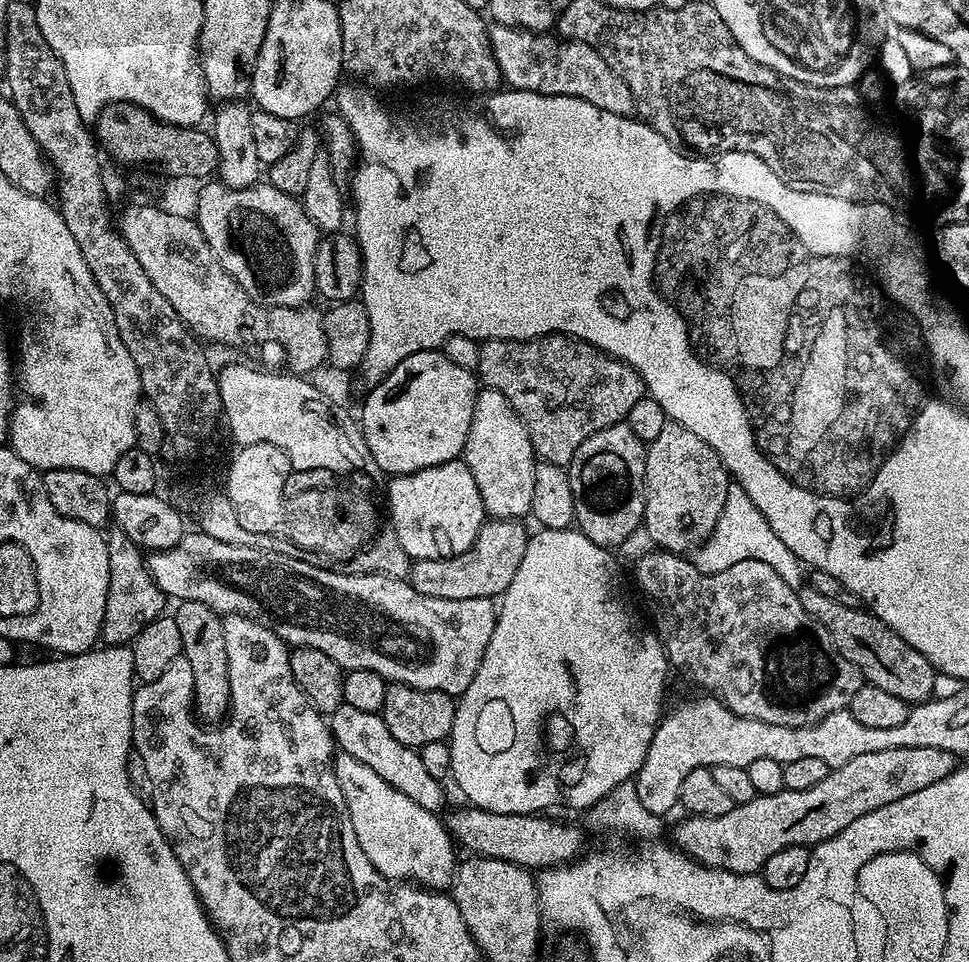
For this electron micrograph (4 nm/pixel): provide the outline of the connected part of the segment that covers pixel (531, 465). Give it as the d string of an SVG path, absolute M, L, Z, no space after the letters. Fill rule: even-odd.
M481 387L477 391L474 418L470 422L462 459L470 474L474 474L478 494L482 494L482 506L491 519L520 520L531 513L537 461L526 426L518 418L514 406L510 406L498 390Z

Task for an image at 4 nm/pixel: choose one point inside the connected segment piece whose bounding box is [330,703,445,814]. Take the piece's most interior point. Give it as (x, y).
(364, 736)

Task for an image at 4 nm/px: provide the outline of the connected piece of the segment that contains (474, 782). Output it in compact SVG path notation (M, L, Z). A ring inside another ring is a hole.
M575 527L540 528L529 535L526 554L522 554L522 566L518 566L518 574L514 574L514 582L510 582L510 586L504 591L504 595L499 601L494 634L490 634L490 642L486 646L486 654L482 654L482 662L474 674L474 682L470 682L470 686L466 686L466 690L459 696L456 713L454 714L454 726L452 727L452 735L450 737L450 747L452 749L451 779L453 781L456 780L457 786L464 791L464 796L468 799L465 801L471 807L481 808L494 814L518 814L520 817L543 813L545 810L548 810L544 808L552 808L555 804L569 804L572 808L585 808L585 810L588 810L595 806L606 794L614 791L619 784L629 783L636 773L640 771L642 762L650 750L650 742L656 733L656 725L662 719L660 707L664 704L664 679L667 678L668 672L670 673L670 661L668 655L664 653L664 645L655 631L643 619L640 621L630 609L624 608L624 600L620 597L620 588L616 585L616 564L612 561L612 556L613 553L609 549L590 542L590 538L586 538L586 534L582 534Z

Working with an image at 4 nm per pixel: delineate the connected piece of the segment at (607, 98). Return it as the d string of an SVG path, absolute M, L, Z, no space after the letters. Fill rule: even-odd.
M492 24L488 29L488 41L492 47L492 57L498 62L503 83L509 89L518 92L537 92L543 96L569 96L578 98L582 102L590 102L590 106L598 106L598 110L606 110L610 114L631 117L636 112L634 96L630 94L630 88L626 82L611 68L594 50L585 44L565 42L563 39L555 38L548 34L537 34L527 32L521 28L511 28L501 24Z

